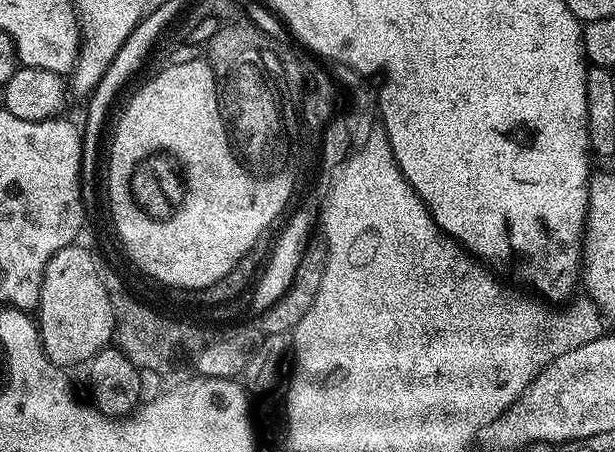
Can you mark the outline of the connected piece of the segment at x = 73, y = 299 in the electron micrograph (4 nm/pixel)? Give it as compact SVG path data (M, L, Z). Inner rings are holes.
M73 243L62 247L46 263L46 271L42 279L42 295L38 306L38 328L40 330L40 344L42 351L55 365L69 367L91 361L95 353L100 352L112 341L112 313L110 301L106 295L106 288L98 279L97 268L92 260L93 250L83 249L80 243Z

